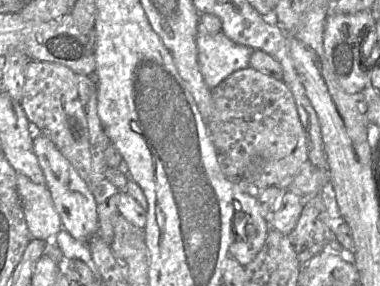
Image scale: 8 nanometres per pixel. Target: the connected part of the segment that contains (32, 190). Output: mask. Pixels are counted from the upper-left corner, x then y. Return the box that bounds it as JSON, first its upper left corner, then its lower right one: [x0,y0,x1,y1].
[16,174,62,240]

